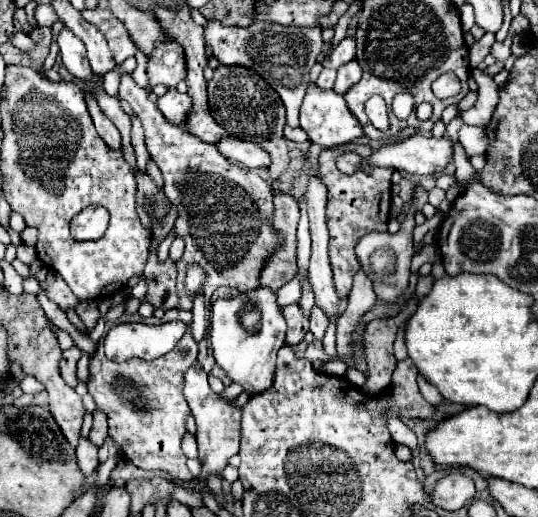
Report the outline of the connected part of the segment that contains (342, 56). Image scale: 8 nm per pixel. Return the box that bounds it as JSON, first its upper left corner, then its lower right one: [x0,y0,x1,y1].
[321,37,355,69]

